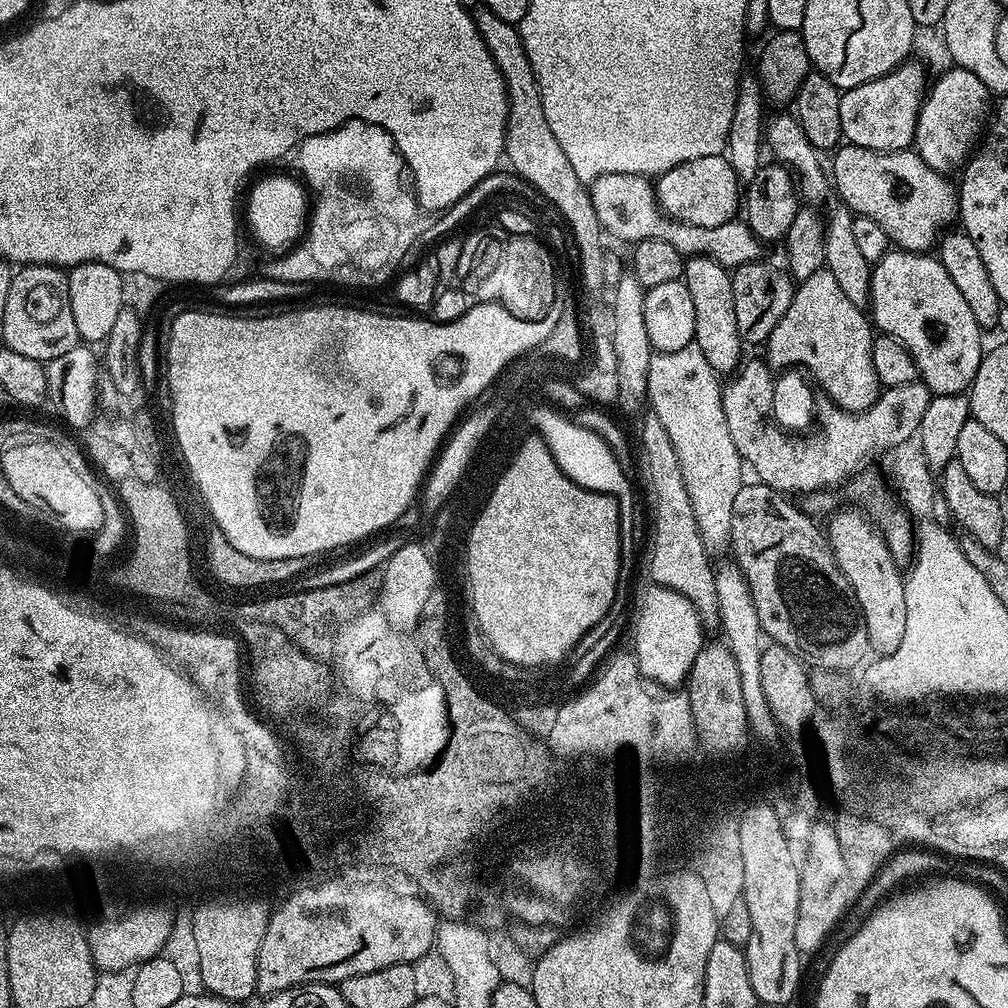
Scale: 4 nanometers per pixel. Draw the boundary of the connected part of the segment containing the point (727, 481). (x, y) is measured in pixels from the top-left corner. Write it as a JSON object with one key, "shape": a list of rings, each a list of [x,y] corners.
{"shape":[[[696,343],[686,345],[682,350],[656,352],[648,363],[648,394],[650,410],[666,426],[670,442],[678,454],[678,466],[682,466],[682,482],[686,482],[686,494],[690,494],[690,506],[694,506],[694,518],[698,518],[698,530],[709,550],[716,550],[729,543],[728,535],[734,514],[734,498],[746,482],[745,465],[738,450],[730,439],[730,429],[726,427],[726,414],[722,410],[722,380],[706,362],[706,354]]]}

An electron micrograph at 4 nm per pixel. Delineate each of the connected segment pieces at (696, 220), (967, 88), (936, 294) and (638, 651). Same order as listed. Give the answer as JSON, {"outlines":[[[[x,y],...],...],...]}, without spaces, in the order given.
{"outlines":[[[[724,154],[710,158],[690,158],[690,162],[682,162],[655,177],[654,187],[656,203],[659,204],[663,215],[694,226],[722,226],[726,222],[737,219],[742,208],[740,181],[734,174],[727,155]]],[[[955,66],[949,69],[933,84],[931,81],[924,93],[914,141],[914,151],[920,155],[922,162],[945,174],[952,174],[956,167],[957,171],[969,159],[970,153],[981,139],[982,129],[990,112],[990,93],[984,83],[975,74],[970,74],[970,70]]],[[[889,250],[872,264],[868,303],[871,323],[910,350],[919,379],[933,396],[964,394],[971,389],[982,359],[982,329],[935,255]]],[[[648,586],[640,600],[640,609],[636,612],[636,648],[634,647],[634,655],[644,678],[661,684],[663,688],[675,689],[683,685],[688,679],[688,671],[694,666],[694,658],[698,658],[700,649],[706,643],[704,631],[706,628],[700,615],[685,596],[669,588]]]]}

